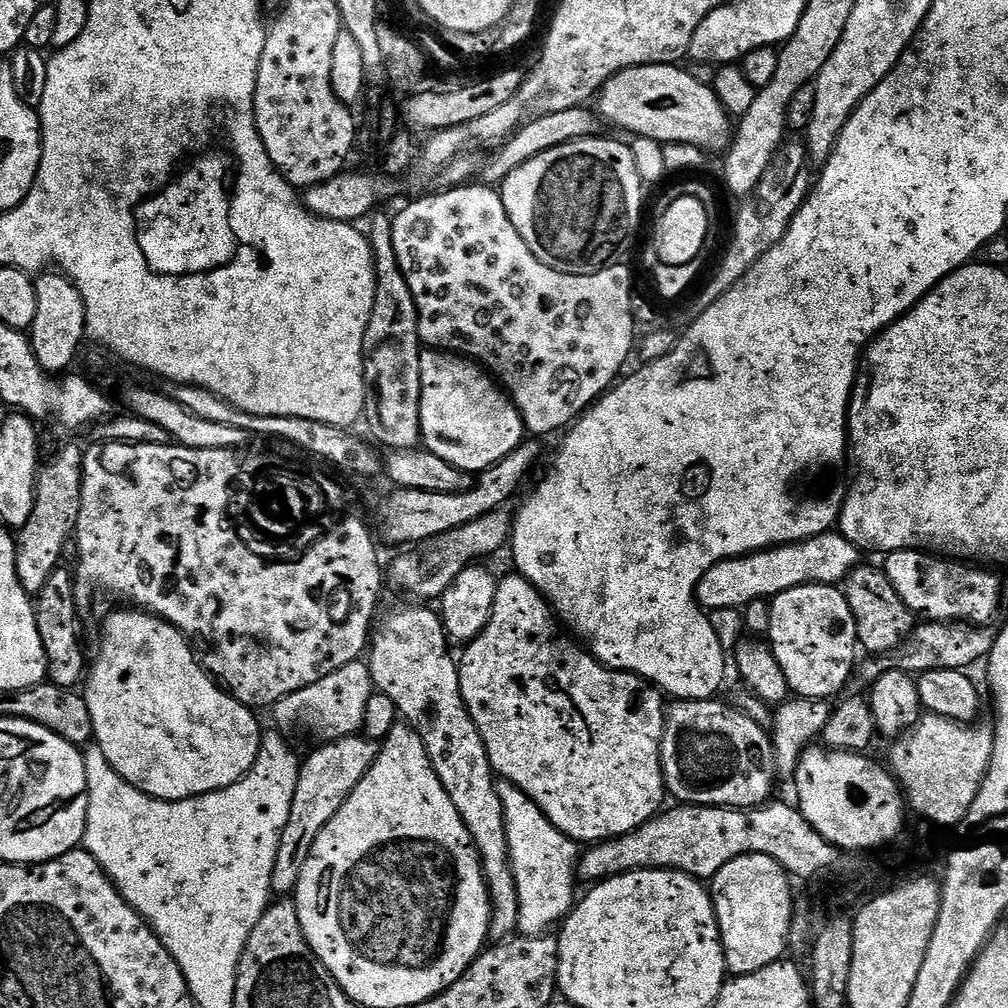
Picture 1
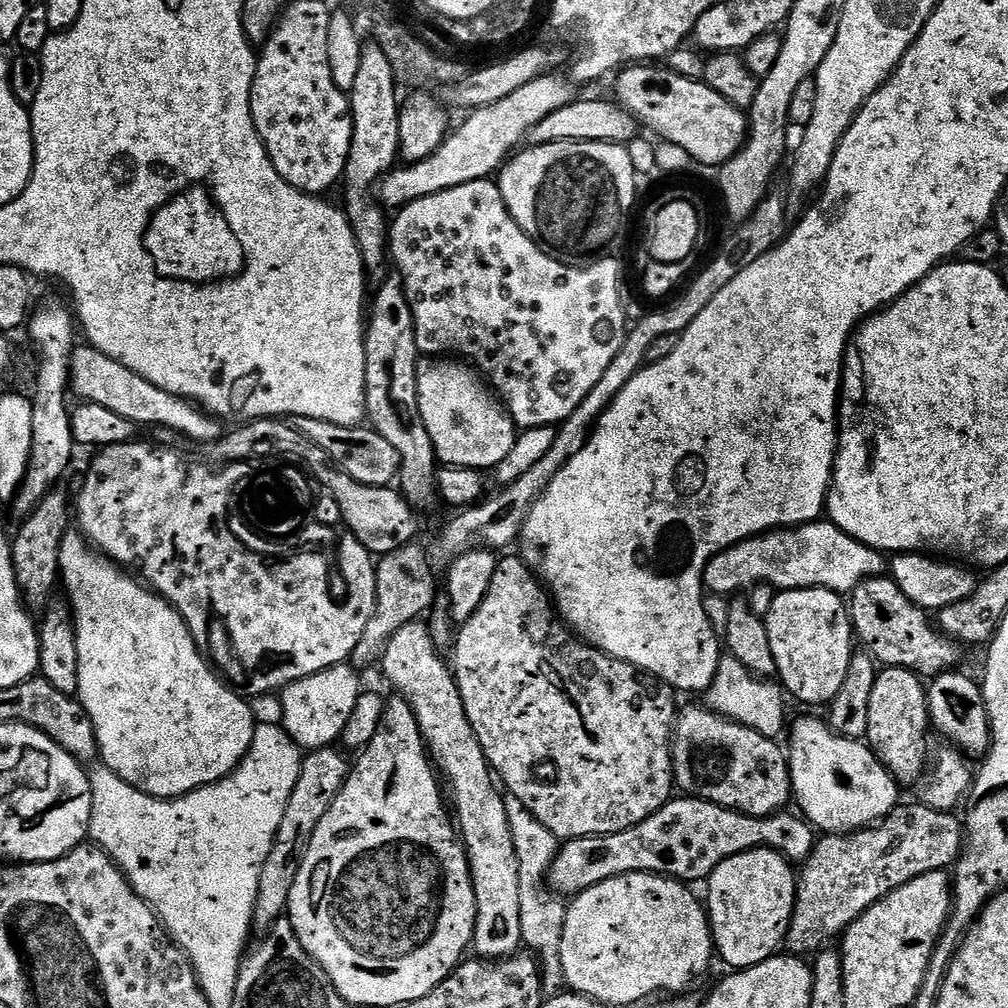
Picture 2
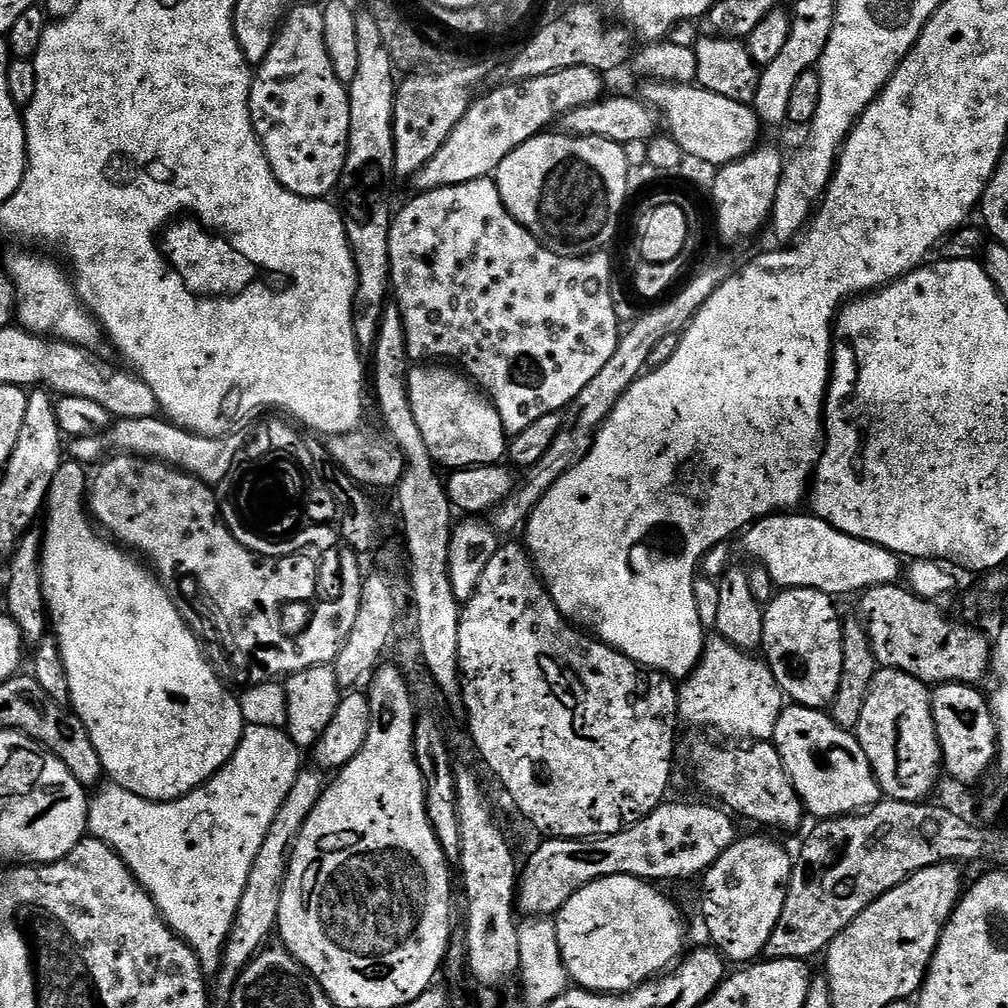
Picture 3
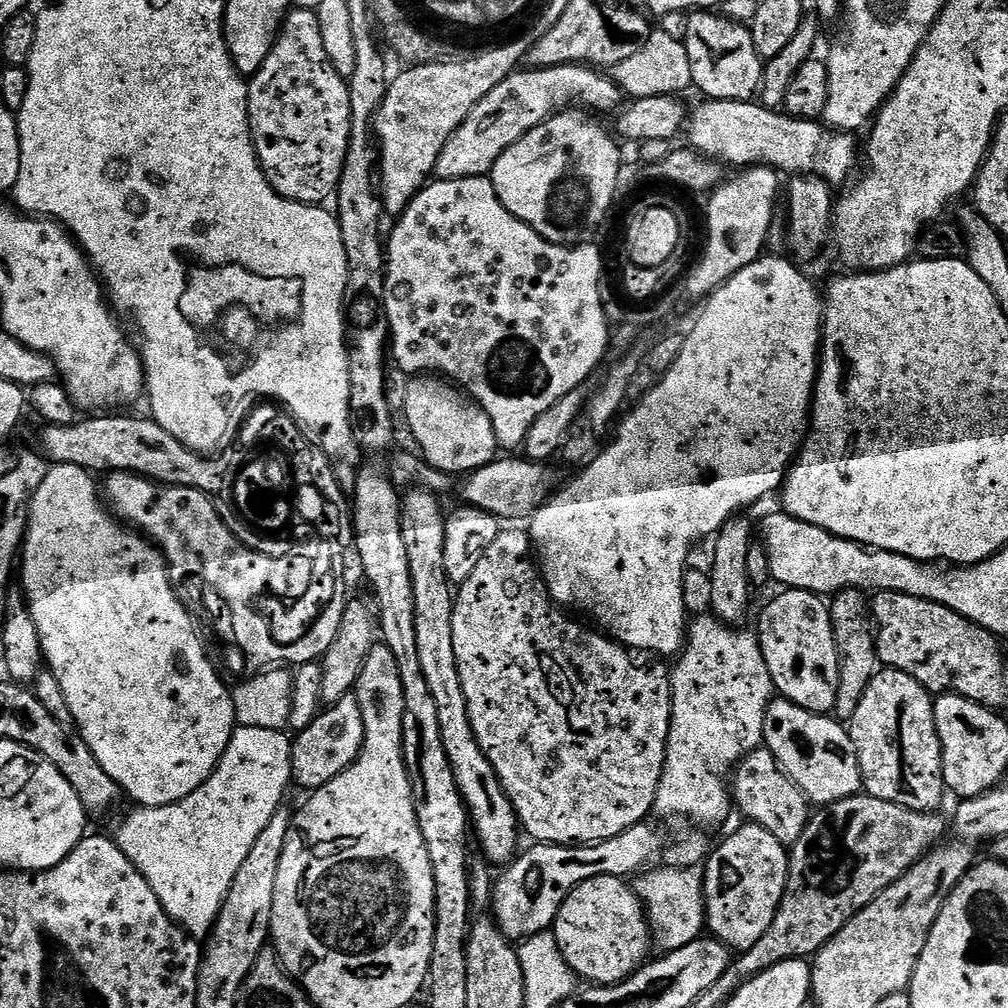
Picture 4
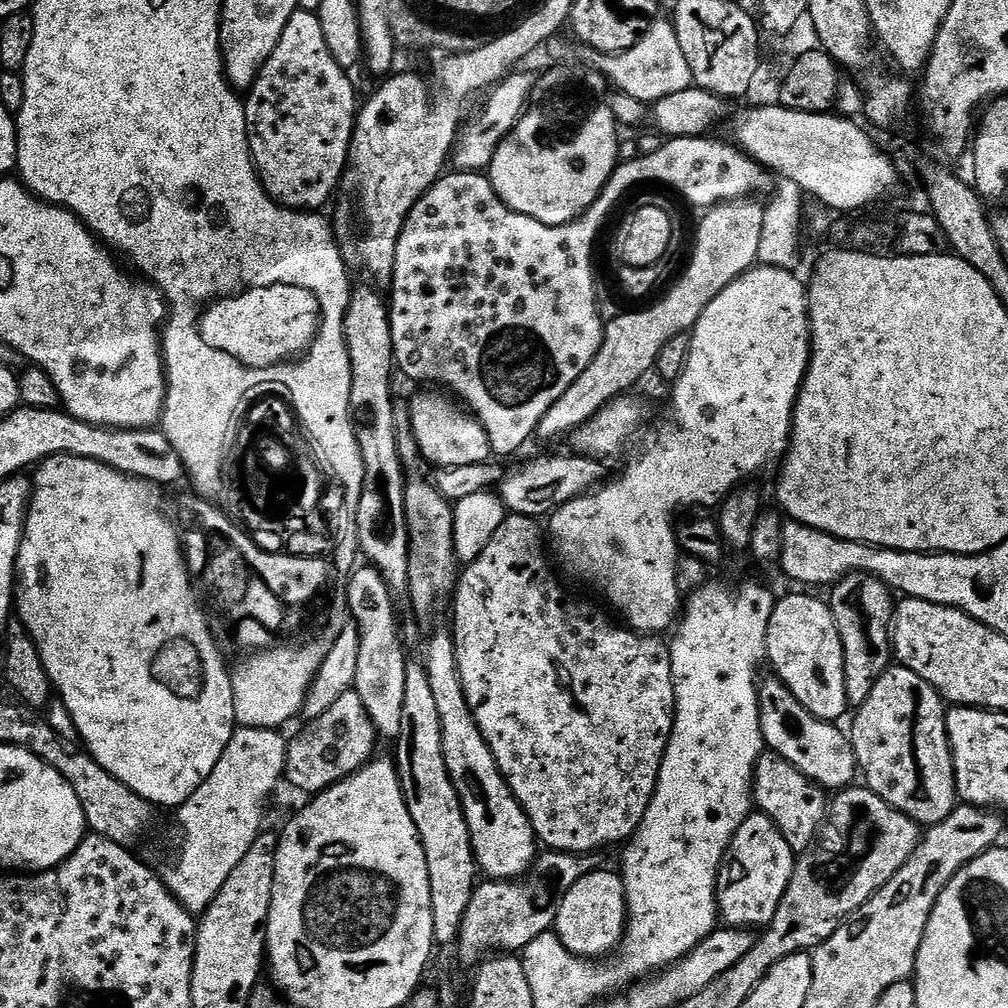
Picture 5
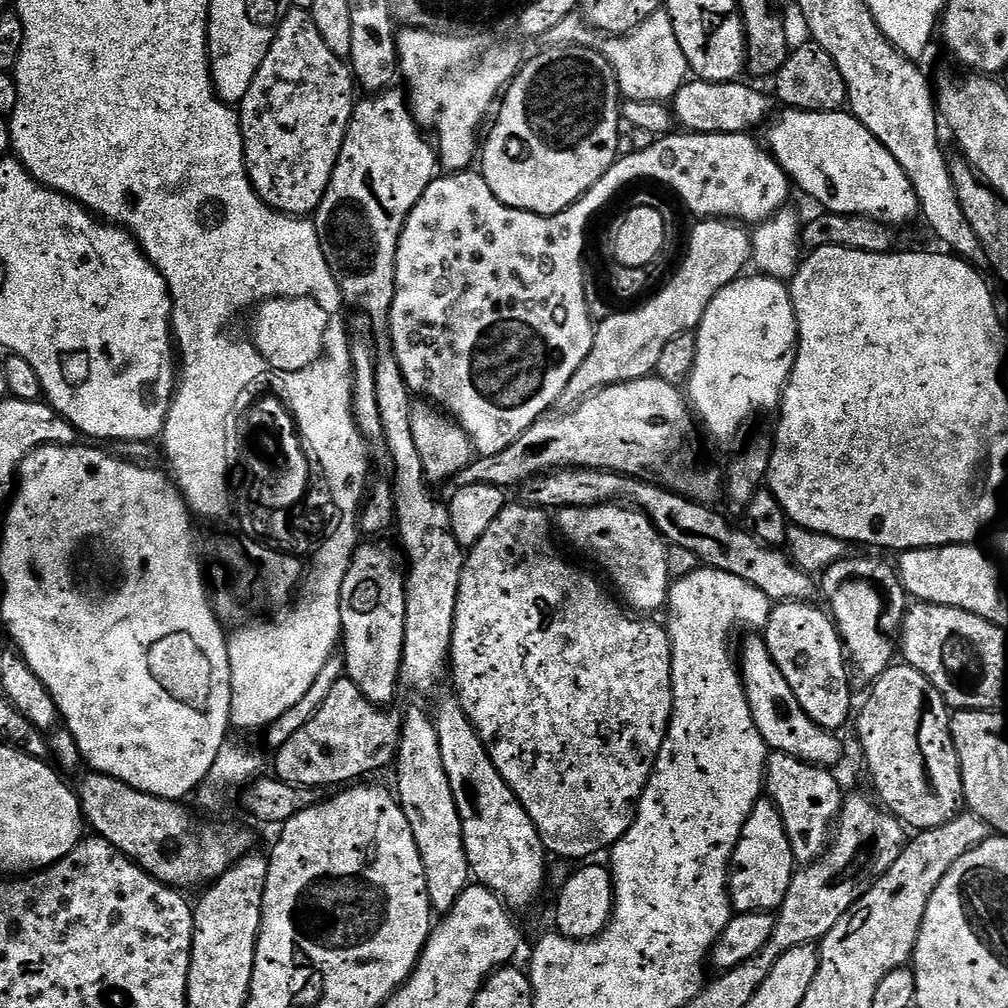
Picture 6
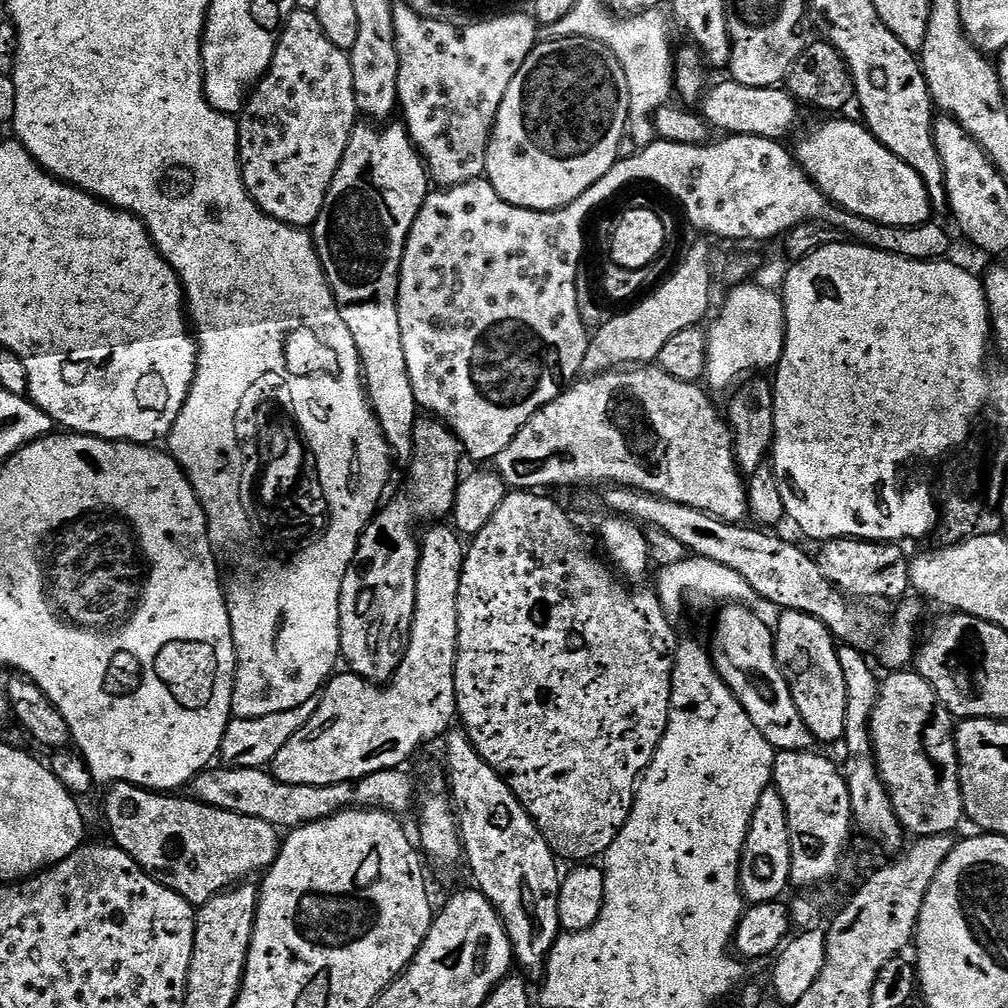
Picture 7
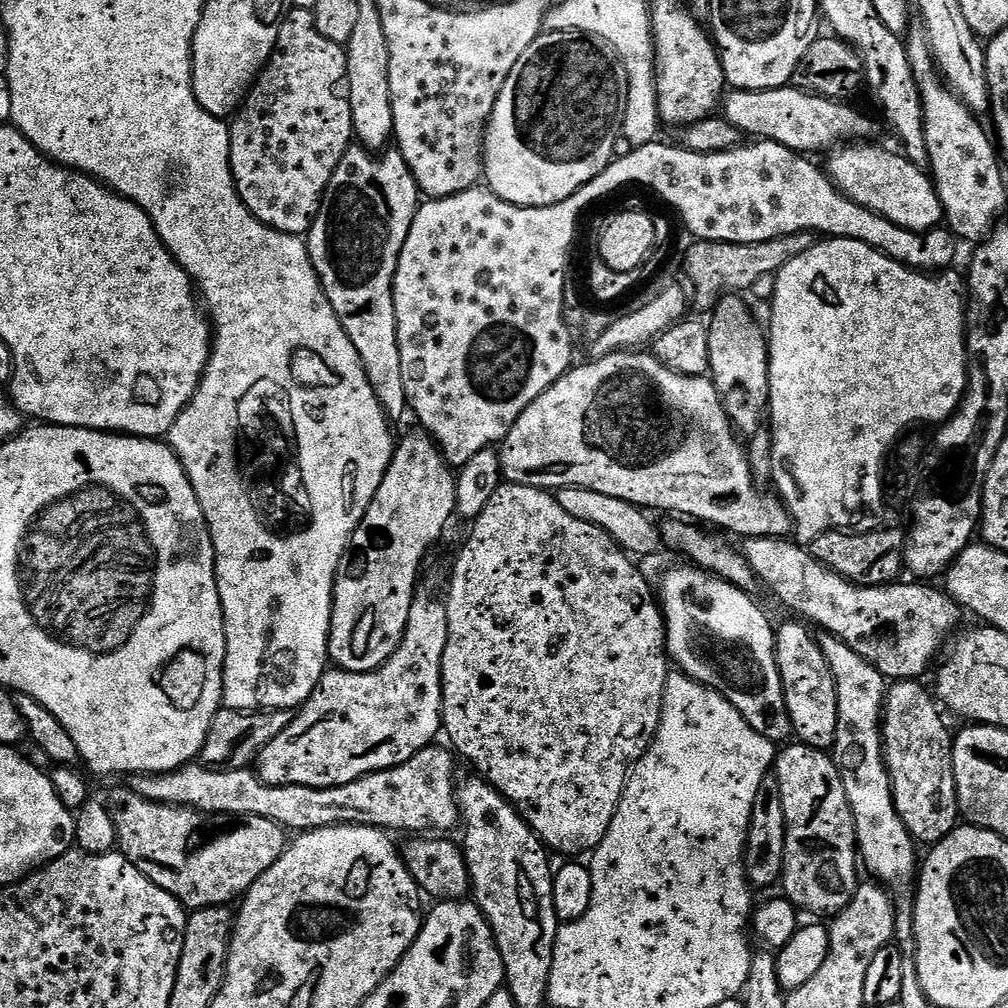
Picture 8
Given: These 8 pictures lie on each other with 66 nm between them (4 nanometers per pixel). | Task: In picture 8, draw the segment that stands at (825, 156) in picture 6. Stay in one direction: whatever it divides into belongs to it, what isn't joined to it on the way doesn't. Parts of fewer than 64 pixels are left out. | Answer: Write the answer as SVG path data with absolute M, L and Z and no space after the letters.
M848 142L831 149L827 156L828 179L842 195L858 202L858 206L866 206L874 214L911 232L928 232L944 220L944 207L929 173L906 157L883 152L872 142Z

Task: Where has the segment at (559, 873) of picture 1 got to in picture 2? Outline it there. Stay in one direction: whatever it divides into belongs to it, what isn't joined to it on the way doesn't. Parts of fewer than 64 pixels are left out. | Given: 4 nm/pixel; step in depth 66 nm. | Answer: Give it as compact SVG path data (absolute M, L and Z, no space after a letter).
M509 795L505 799L506 818L510 822L510 834L514 840L514 850L520 867L520 921L522 922L522 941L528 944L539 963L543 975L543 991L548 994L556 994L565 987L564 971L560 961L560 932L564 928L564 914L566 904L563 899L554 895L546 887L546 877L552 859L558 851L558 841L554 833L546 830L542 822L538 822L522 806L518 798Z

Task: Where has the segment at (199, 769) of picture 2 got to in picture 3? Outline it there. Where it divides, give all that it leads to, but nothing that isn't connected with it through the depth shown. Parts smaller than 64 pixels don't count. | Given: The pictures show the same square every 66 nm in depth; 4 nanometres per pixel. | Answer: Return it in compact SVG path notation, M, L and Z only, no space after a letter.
M66 462L58 470L58 474L50 486L46 505L48 525L42 528L42 543L40 545L42 594L44 595L44 604L48 608L50 628L54 633L58 647L60 647L62 662L65 663L66 668L66 678L69 679L70 708L80 719L82 726L86 726L86 730L90 734L90 742L94 742L94 750L98 750L98 758L102 762L107 779L111 783L122 786L139 796L144 796L148 800L161 802L181 800L195 788L202 787L232 757L234 750L238 750L238 742L246 727L242 718L240 701L235 695L231 696L224 689L223 682L216 677L215 670L208 665L208 660L204 657L203 650L200 649L201 641L196 633L188 627L187 620L180 613L180 609L176 607L176 602L168 593L168 589L160 583L155 571L143 559L137 558L131 551L125 550L121 545L105 538L98 531L86 503L86 493L90 484L86 476L84 480L84 472L86 472L85 465L75 462Z

